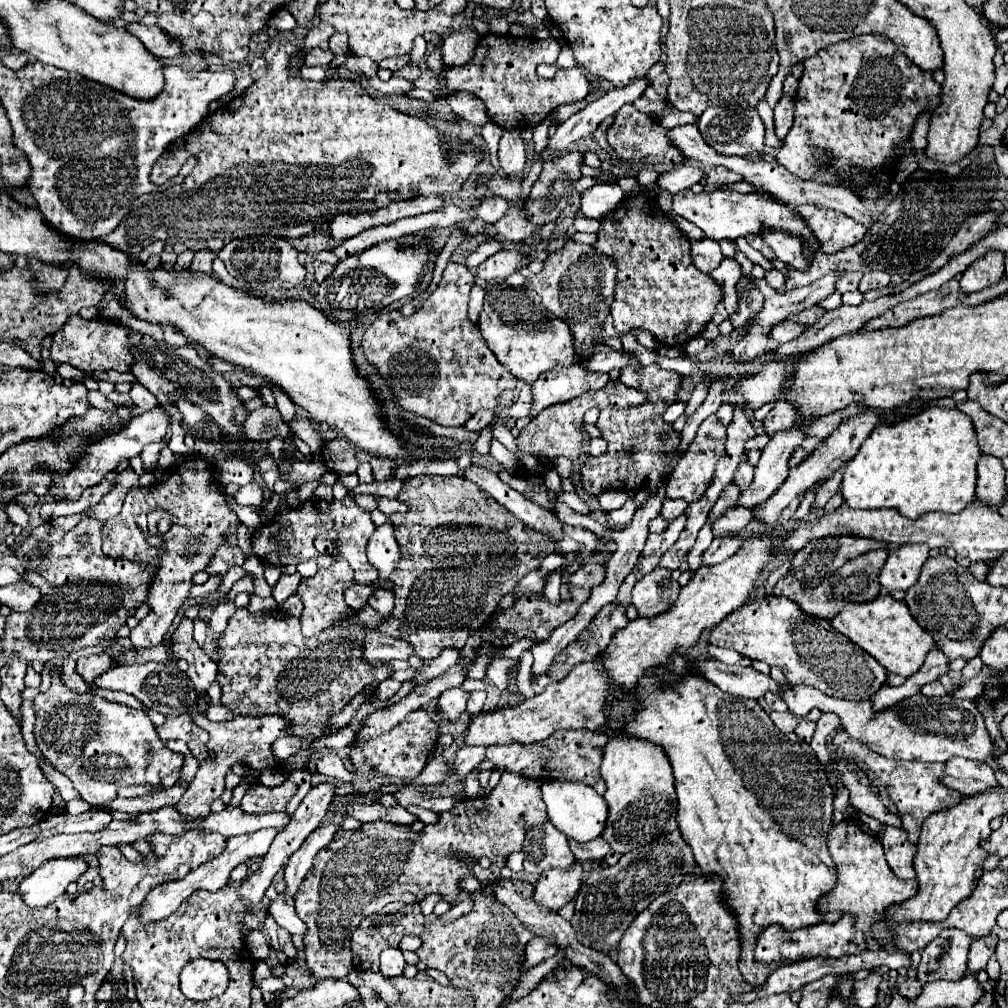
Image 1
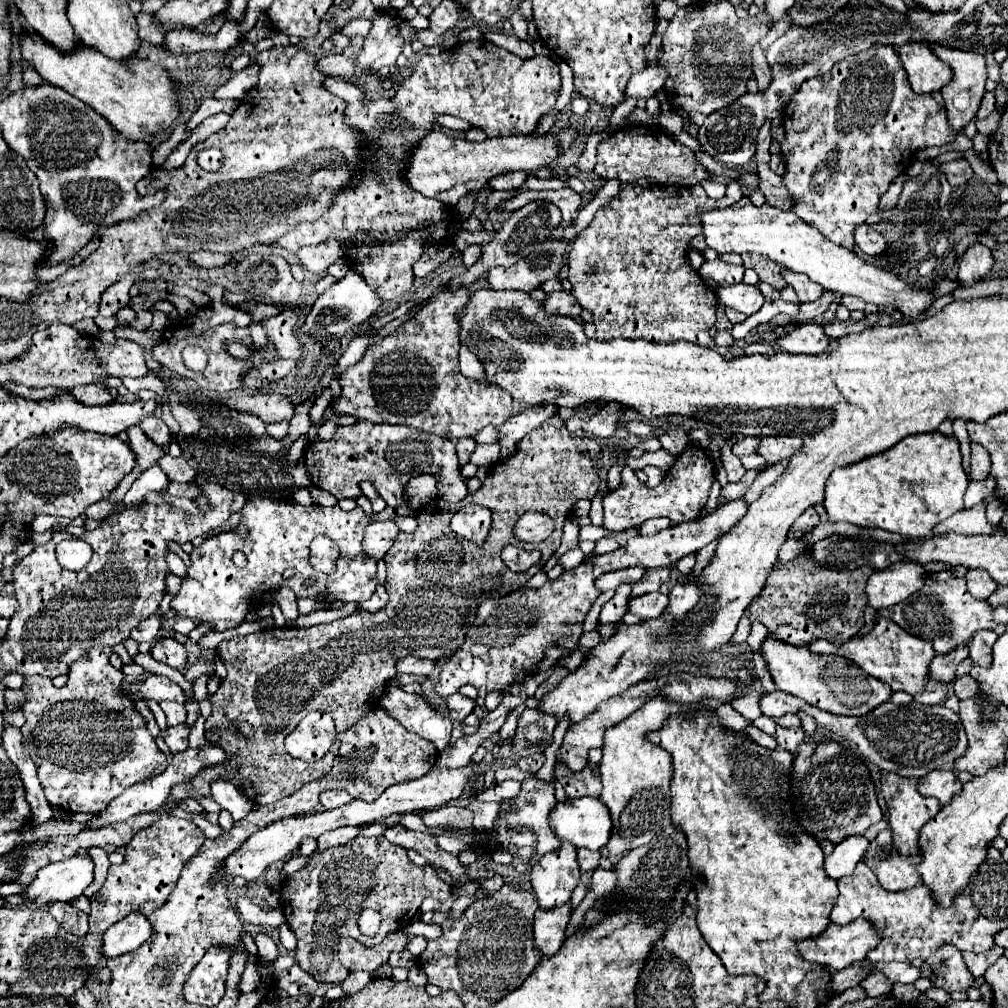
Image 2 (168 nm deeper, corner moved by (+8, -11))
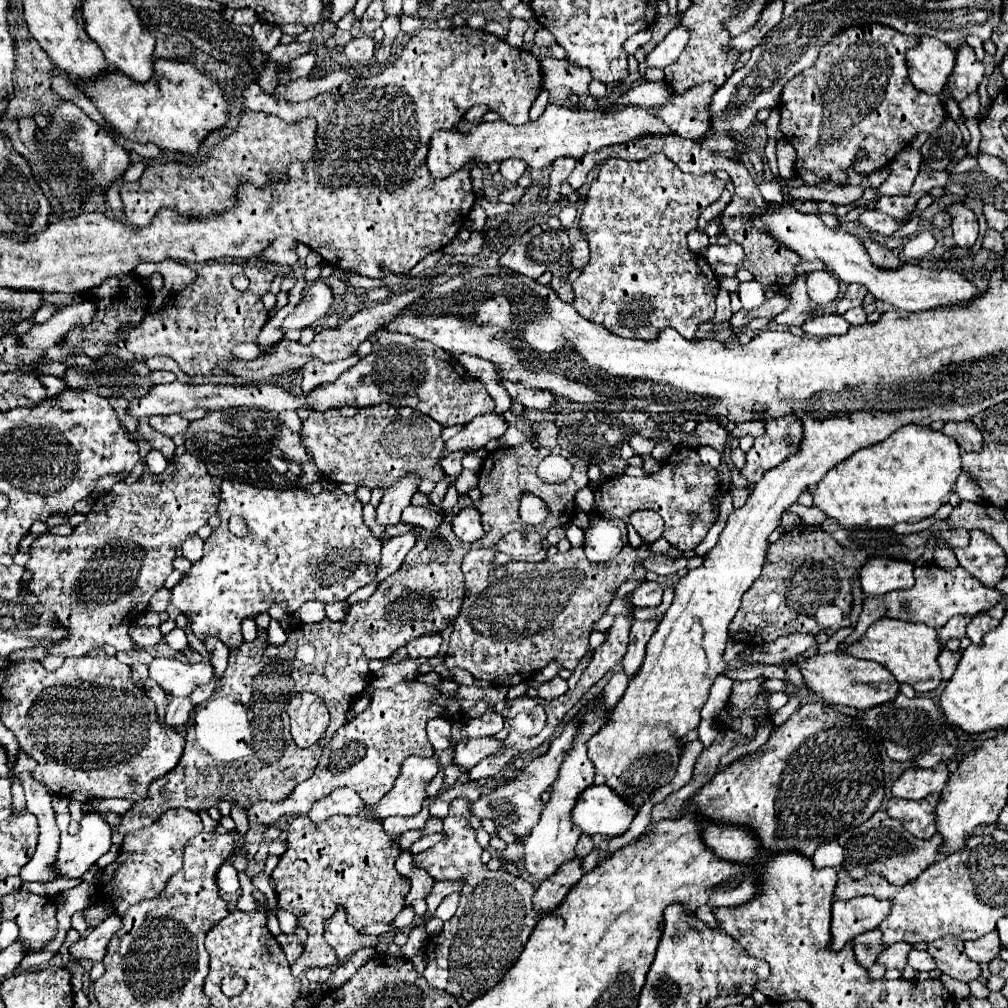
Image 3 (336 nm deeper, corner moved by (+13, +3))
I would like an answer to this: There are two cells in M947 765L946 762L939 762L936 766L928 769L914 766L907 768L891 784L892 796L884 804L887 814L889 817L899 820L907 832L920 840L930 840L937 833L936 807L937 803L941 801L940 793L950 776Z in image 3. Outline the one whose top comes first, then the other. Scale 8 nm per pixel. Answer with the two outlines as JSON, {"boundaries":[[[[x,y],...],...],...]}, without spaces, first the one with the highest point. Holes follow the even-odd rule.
{"boundaries":[[[[946,762],[932,768],[910,767],[891,784],[892,797],[905,800],[923,800],[929,794],[941,793],[950,776]]],[[[940,793],[929,794],[919,801],[891,796],[884,807],[889,817],[899,820],[903,828],[915,838],[930,840],[937,833],[936,807],[940,801]]]]}

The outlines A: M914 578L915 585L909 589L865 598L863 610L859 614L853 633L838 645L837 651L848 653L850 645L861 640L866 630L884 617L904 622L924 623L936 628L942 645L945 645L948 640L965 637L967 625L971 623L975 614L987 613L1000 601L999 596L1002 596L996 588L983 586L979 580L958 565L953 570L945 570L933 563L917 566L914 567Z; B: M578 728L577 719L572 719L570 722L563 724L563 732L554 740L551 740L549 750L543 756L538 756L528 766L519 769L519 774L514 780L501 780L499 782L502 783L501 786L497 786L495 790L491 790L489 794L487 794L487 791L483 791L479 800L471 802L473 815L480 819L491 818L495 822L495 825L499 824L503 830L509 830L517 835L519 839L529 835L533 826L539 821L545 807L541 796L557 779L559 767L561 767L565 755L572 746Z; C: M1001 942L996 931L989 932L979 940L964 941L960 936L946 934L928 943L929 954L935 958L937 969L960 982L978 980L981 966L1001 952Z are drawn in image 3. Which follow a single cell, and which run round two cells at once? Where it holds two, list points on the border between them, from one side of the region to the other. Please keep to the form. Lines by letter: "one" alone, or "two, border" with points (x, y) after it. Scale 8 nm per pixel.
A: two, border (973, 616), (969, 614), (955, 615), (938, 629)
B: one
C: two, border (964, 941), (964, 952), (978, 964)

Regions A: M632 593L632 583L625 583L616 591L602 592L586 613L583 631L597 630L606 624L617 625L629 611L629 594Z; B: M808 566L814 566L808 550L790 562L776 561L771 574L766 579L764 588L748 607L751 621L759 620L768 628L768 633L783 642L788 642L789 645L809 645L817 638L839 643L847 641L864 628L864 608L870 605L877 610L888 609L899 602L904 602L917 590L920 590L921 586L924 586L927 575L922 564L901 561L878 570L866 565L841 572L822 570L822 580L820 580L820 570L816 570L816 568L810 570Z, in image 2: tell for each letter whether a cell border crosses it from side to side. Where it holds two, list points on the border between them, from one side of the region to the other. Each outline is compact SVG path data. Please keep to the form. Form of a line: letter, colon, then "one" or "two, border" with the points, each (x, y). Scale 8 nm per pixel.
A: two, border (615, 591), (601, 608), (595, 629)
B: two, border (875, 571), (867, 578), (864, 586), (864, 592), (869, 604)

